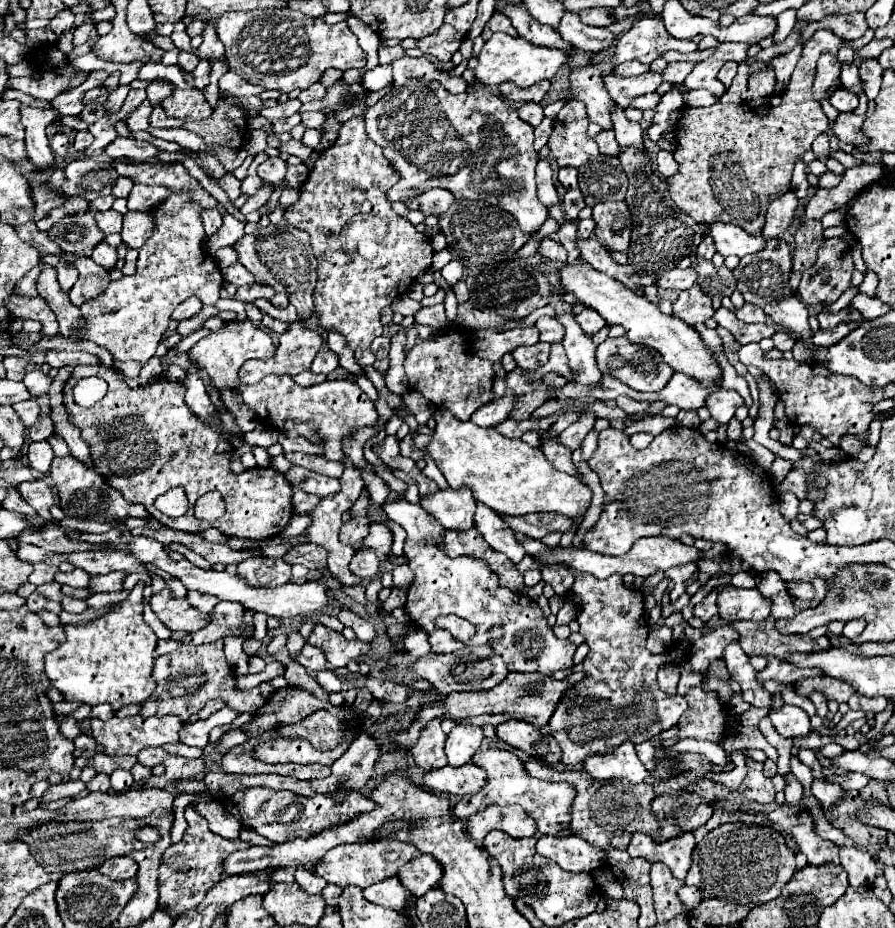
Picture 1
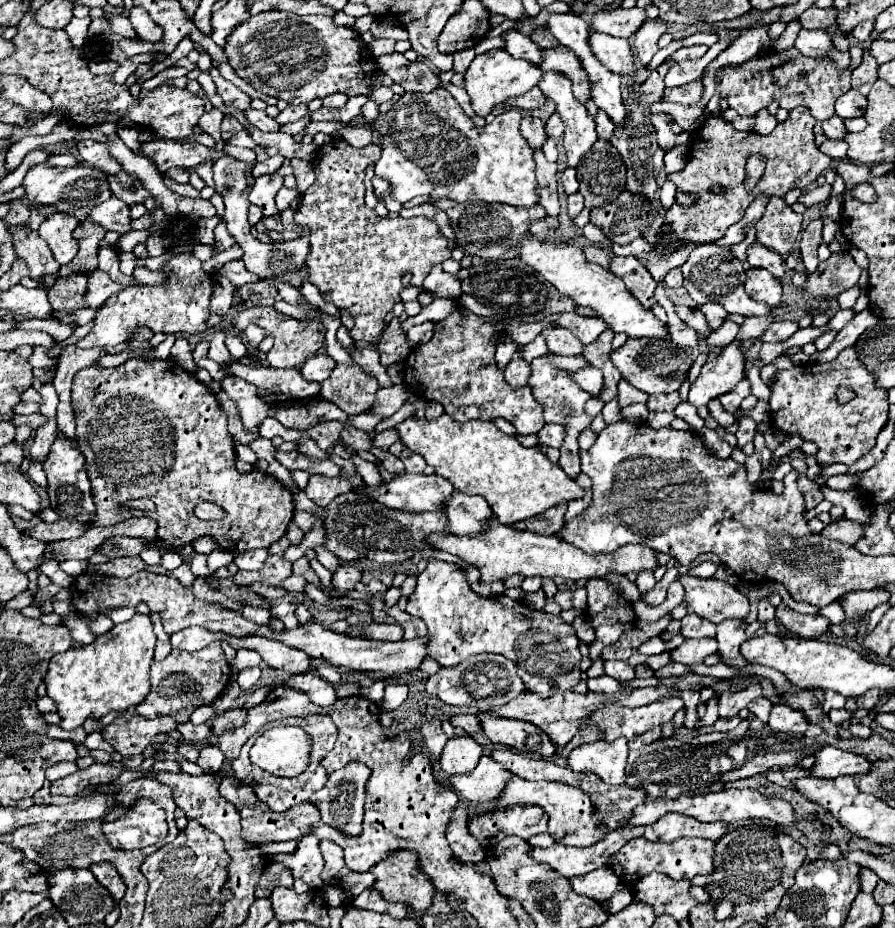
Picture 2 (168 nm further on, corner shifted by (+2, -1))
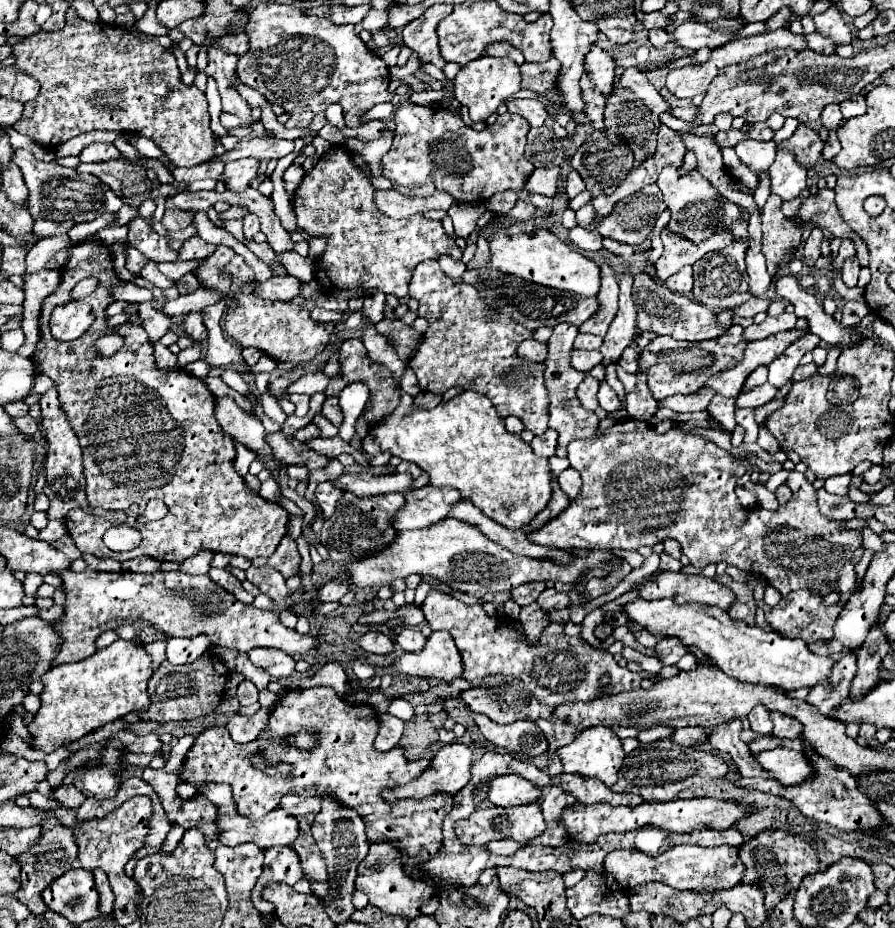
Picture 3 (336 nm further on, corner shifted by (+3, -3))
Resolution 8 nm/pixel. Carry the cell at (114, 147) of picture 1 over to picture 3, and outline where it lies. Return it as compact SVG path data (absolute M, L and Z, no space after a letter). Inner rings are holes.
M245 138L241 144L233 150L227 150L221 156L213 156L207 160L211 162L229 162L237 158L259 158L259 160L271 160L271 158L283 158L293 150L293 142L289 140L279 140L279 138Z

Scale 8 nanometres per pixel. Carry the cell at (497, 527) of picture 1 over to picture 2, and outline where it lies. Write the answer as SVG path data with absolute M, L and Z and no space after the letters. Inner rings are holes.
M454 490L454 494L444 502L442 514L448 520L448 530L452 534L472 536L472 532L476 532L476 528L480 528L480 524L488 520L488 516L492 516L492 510L488 508L484 498Z

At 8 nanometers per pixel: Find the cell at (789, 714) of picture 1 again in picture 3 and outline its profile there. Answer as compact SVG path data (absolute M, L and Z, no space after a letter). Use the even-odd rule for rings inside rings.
M771 712L771 720L773 720L773 734L779 738L799 738L803 734L803 724L791 716L785 714L775 714Z

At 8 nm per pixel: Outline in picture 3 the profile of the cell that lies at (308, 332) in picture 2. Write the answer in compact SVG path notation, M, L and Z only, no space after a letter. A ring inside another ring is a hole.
M245 284L241 286L237 292L235 292L235 298L239 300L239 308L237 310L229 310L227 316L225 316L225 332L227 336L247 348L247 346L253 346L261 352L265 352L267 356L271 356L277 364L281 362L291 362L291 364L305 364L305 362L311 362L319 352L325 350L329 338L333 336L335 332L335 324L329 322L329 324L319 324L319 322L313 322L309 318L309 312L303 310L303 306L299 304L289 304L289 302L273 302L273 300L261 300L261 298L253 298L251 292L253 292L253 286L255 284Z

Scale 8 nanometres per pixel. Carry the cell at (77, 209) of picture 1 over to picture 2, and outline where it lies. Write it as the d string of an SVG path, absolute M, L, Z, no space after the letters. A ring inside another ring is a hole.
M50 214L42 226L40 226L40 236L48 242L52 254L54 254L54 260L64 266L68 262L72 262L72 258L76 256L78 252L78 244L76 240L72 238L76 226L80 222L74 218L74 216L60 216L60 214Z

